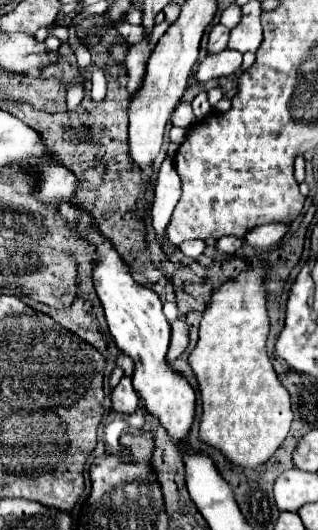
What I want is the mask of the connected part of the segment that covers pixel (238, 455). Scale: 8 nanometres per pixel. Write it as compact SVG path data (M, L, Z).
M248 269L230 281L226 281L214 295L210 307L204 311L200 321L200 337L196 349L190 353L188 363L198 379L202 395L202 417L200 417L200 441L208 447L220 449L230 463L254 469L266 463L282 445L290 431L292 409L286 387L278 381L276 371L266 353L268 337L268 315L266 315L266 291L264 273L260 269Z

